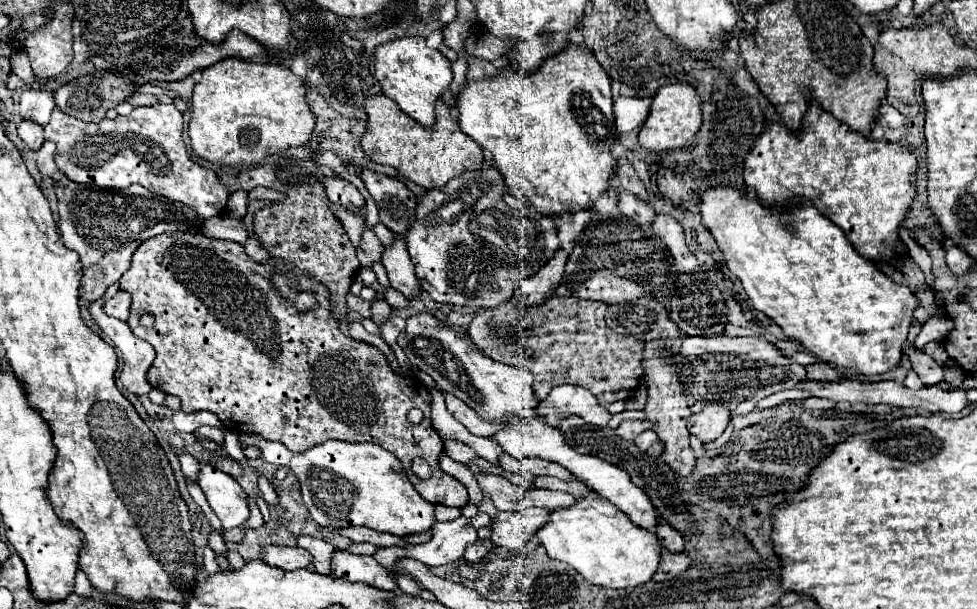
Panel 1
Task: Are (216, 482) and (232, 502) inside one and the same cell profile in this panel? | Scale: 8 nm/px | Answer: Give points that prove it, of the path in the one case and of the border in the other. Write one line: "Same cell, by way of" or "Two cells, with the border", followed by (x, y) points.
Same cell, by way of (226, 492)

